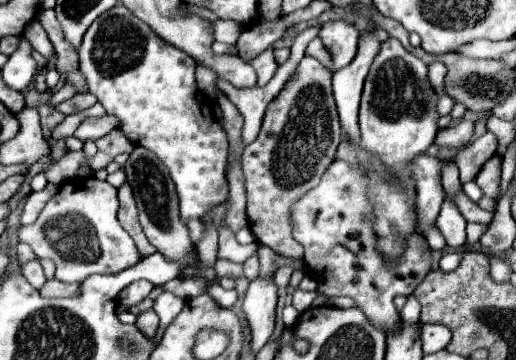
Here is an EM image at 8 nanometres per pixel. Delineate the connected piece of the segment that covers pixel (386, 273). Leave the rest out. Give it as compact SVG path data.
M334 160L328 170L324 172L320 184L312 188L296 206L292 206L292 236L304 246L304 260L308 264L308 274L312 274L318 282L318 292L326 296L348 296L352 298L360 310L368 316L368 320L380 328L380 330L390 330L398 326L400 314L394 306L396 296L410 296L416 286L424 280L424 276L430 272L430 248L424 244L424 240L414 232L408 238L408 250L404 252L402 260L394 266L390 266L382 254L374 248L376 236L372 230L372 204L366 198L366 188L368 188L368 178L362 170L352 168L350 164L342 160Z

